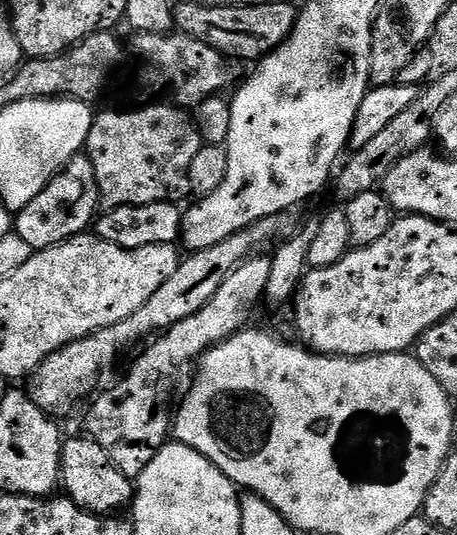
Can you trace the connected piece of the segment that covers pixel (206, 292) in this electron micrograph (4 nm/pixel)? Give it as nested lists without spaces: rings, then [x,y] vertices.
[[[281,211],[269,215],[240,233],[183,258],[176,273],[172,273],[172,277],[168,277],[168,281],[164,281],[164,285],[160,285],[160,289],[156,289],[156,293],[152,293],[152,297],[148,297],[148,301],[144,301],[144,305],[140,305],[140,309],[136,309],[132,317],[124,317],[124,321],[116,321],[116,325],[108,325],[92,335],[85,335],[49,355],[35,369],[33,375],[29,376],[30,400],[51,417],[58,417],[61,411],[68,410],[73,403],[78,403],[81,399],[89,400],[99,390],[98,378],[102,375],[102,367],[112,366],[133,343],[140,342],[145,335],[153,336],[155,333],[167,331],[172,325],[184,321],[184,317],[200,313],[200,309],[204,309],[204,305],[208,305],[208,301],[216,297],[216,289],[220,289],[220,285],[228,281],[231,273],[244,260],[259,249],[265,248],[262,247],[265,243],[277,244],[298,232],[300,219],[296,216],[294,211]]]

